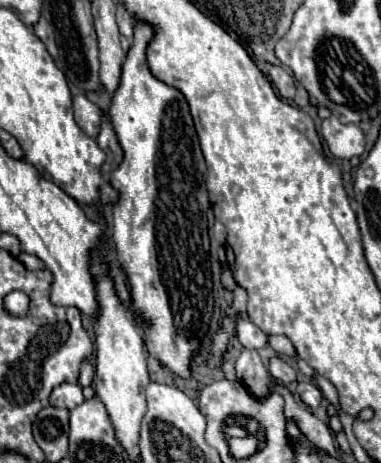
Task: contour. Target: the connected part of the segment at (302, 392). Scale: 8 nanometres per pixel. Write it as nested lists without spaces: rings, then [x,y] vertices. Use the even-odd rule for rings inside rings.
[[[298,383],[298,395],[310,409],[316,409],[324,399],[322,391],[314,383]]]

